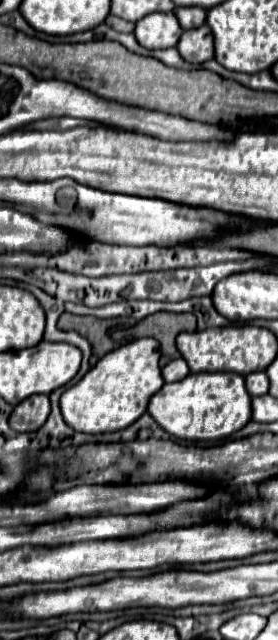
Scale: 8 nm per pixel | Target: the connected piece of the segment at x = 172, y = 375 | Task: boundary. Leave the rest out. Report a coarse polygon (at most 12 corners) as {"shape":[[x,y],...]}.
{"shape":[[183,358],[163,368],[165,382],[183,380],[189,366]]}

